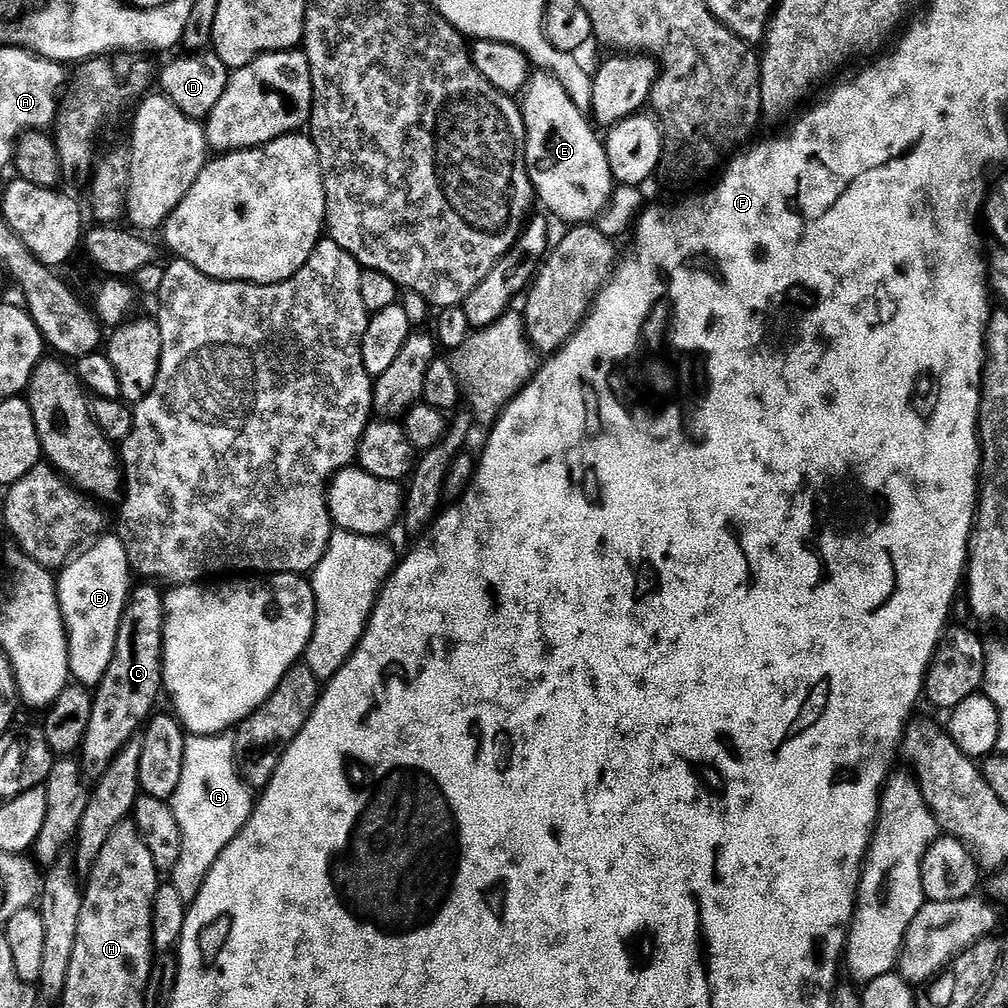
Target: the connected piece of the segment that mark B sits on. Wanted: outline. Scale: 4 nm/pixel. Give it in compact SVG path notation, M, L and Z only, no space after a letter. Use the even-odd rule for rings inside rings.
M105 535L68 561L58 576L61 614L68 633L71 677L94 690L104 680L114 658L118 630L134 591L132 563L119 535Z

